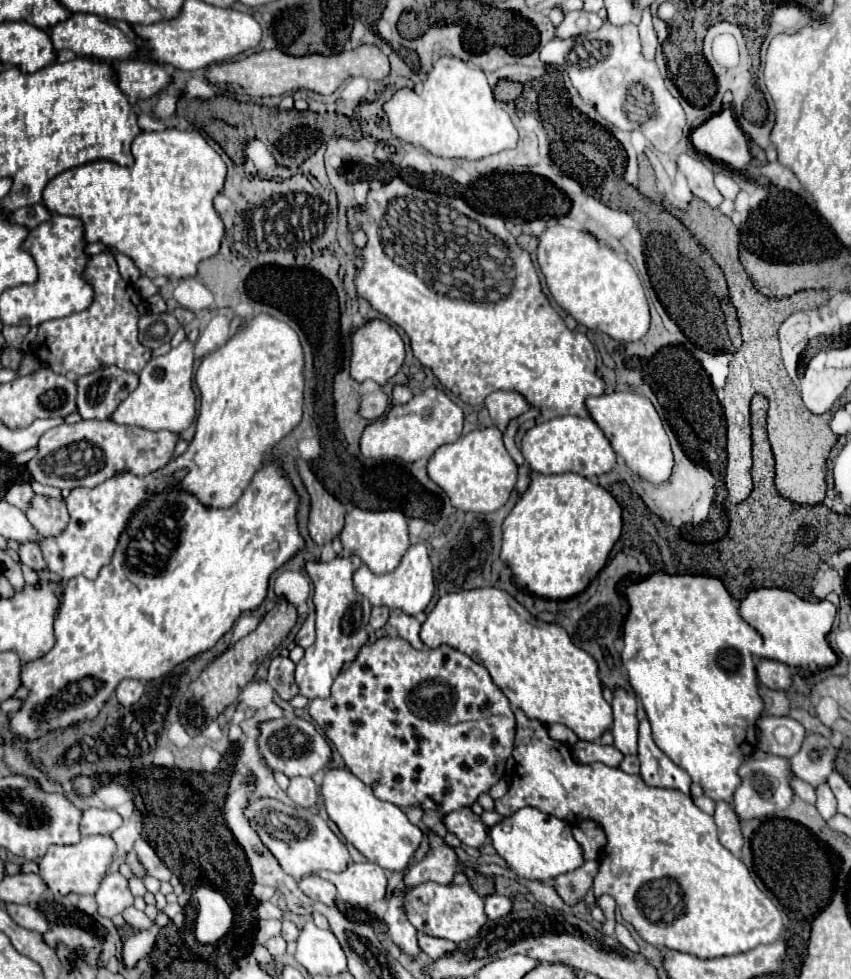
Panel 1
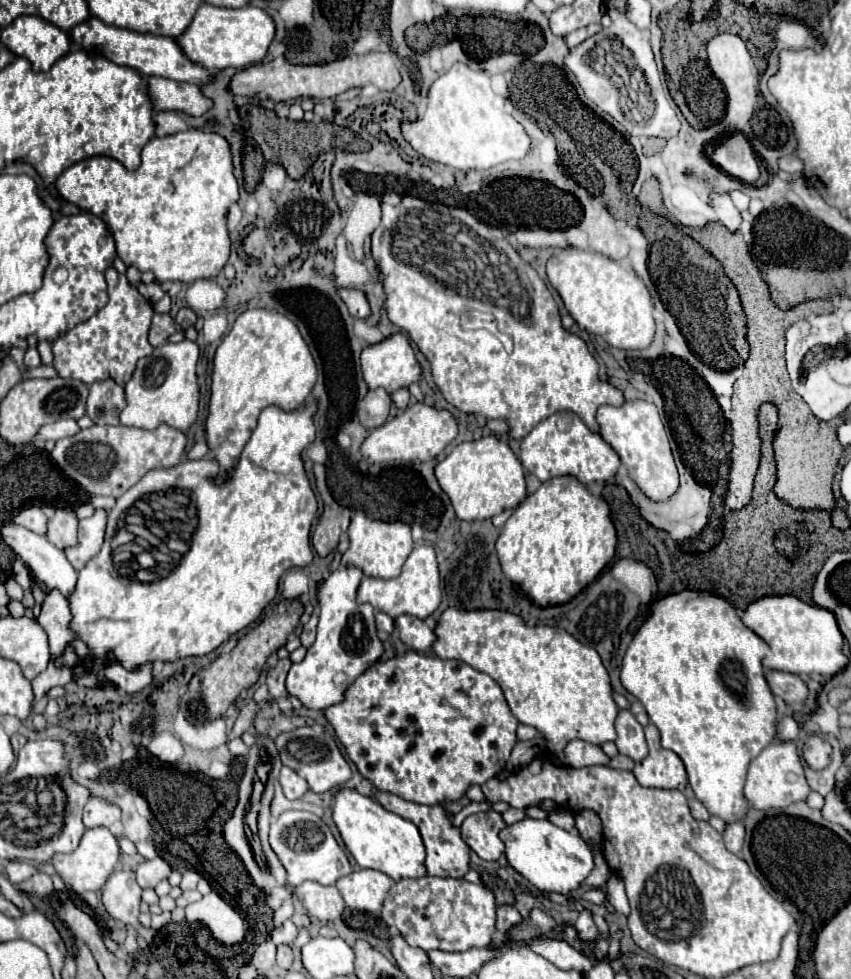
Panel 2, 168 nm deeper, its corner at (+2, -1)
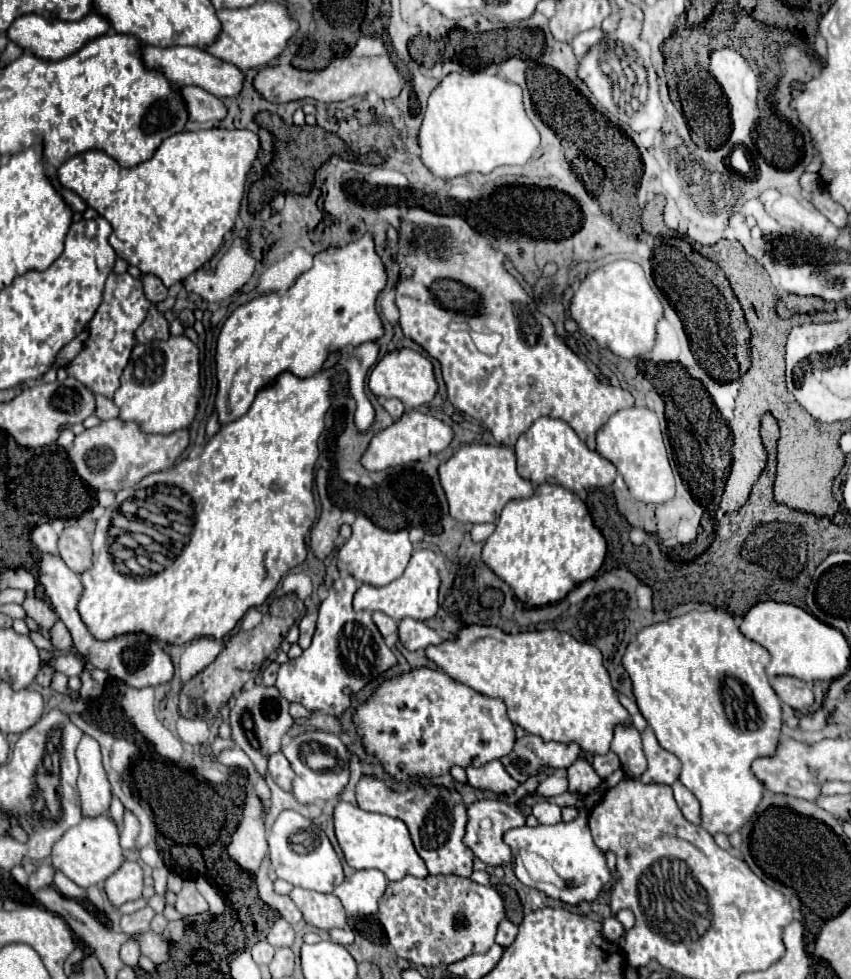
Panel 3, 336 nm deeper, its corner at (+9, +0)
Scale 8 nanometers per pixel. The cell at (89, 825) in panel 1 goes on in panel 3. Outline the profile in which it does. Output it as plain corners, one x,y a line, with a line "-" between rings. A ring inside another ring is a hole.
83,734
77,746
77,762
79,762
79,796
81,808
85,816
99,816
109,812
111,786
107,774
101,764
99,742
87,734

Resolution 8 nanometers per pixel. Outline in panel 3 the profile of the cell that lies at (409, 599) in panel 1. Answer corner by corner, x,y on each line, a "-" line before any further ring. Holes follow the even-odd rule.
417,550
417,552
413,552
403,576
399,576
391,584
381,586
381,588
363,584
353,598
353,608
357,612
359,610
369,610
369,612
379,610
379,612
391,616
393,620
403,620
403,618
429,620
437,614
437,608
439,608
439,602
437,602
439,586
441,586
441,580
439,580
437,568
435,568
435,552
433,550

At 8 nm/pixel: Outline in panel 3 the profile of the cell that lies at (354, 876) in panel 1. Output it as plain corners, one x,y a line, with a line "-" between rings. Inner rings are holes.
357,870
351,878
345,878
333,894
341,900
349,916
369,916
377,912
377,902
387,888
387,878
379,870

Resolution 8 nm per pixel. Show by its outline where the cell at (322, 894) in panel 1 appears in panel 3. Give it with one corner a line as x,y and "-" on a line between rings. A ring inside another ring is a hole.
293,888
289,898
297,904
303,914
303,920
319,930
333,930
333,928
347,928
347,916
337,896
333,894
319,894
313,890

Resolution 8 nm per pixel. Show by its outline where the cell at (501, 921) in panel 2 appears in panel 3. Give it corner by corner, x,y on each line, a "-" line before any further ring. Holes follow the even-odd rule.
503,920
503,922
499,924
499,930
497,930
497,936
495,936
495,942
497,942
499,946
507,948
507,946
515,940
515,936
517,936
517,926
515,926
513,922
509,922
509,920

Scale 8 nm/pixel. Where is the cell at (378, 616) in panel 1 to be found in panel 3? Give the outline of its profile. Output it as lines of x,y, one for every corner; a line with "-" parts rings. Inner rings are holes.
375,612
373,614
373,622
377,624
377,628
379,628
379,632
387,638
389,634
395,634
397,632
397,622
393,620
393,618
389,618
387,614
383,614
383,612

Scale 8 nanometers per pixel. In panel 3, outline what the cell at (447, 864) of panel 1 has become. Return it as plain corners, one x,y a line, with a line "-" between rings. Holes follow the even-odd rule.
361,776
357,782
357,804
367,812
379,812
405,822
411,832
417,854
425,860
429,874
457,874
471,876
473,872
473,852
463,844
463,834
467,826
467,808
461,794
455,788
437,786
431,780
415,780
405,792
395,792
385,780
377,776

